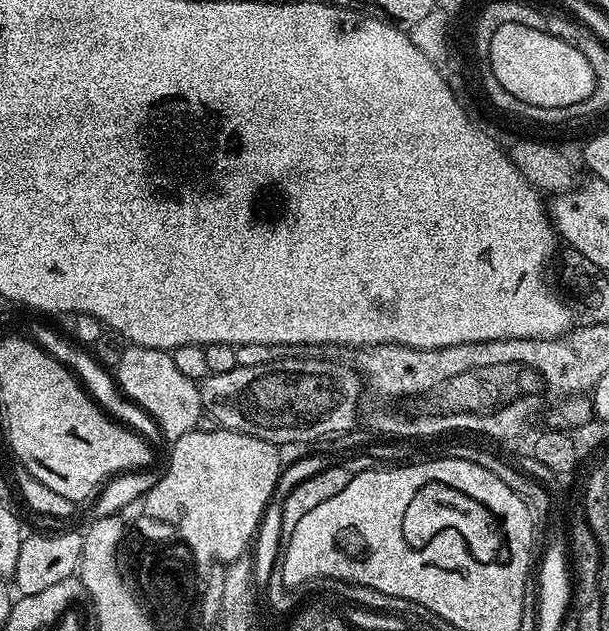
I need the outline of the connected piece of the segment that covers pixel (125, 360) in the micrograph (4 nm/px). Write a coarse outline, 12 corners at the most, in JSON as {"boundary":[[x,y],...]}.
{"boundary":[[125,347],[121,392],[171,442],[202,419],[197,381],[171,351]]}

